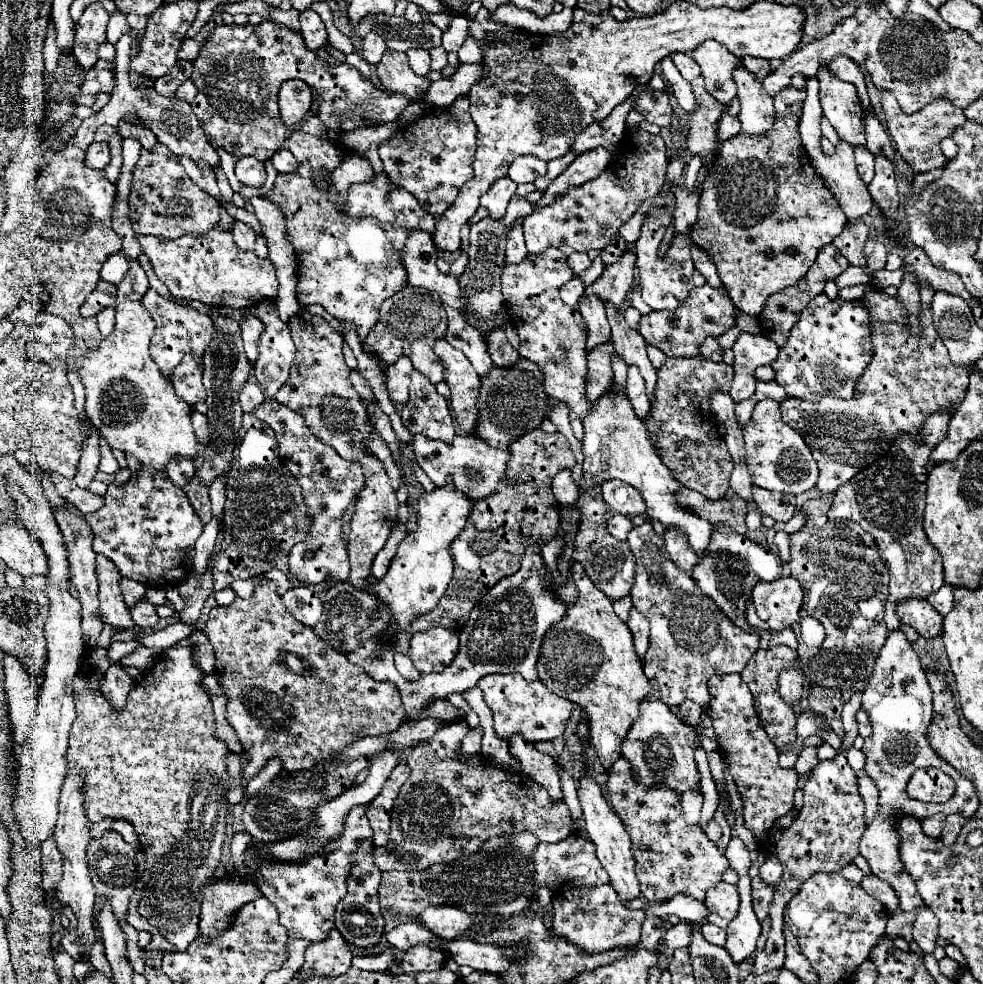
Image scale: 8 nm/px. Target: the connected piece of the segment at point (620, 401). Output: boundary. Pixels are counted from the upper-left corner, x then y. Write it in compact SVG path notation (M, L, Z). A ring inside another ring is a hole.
M608 392L608 396L602 396L596 402L596 412L592 412L588 420L584 420L582 450L584 450L582 468L586 474L584 478L588 488L602 484L604 480L610 480L610 478L620 478L632 484L644 496L648 506L646 514L652 520L658 520L666 528L680 528L686 534L688 544L698 558L704 558L706 554L710 554L708 546L716 526L678 502L678 494L684 486L672 476L670 468L662 462L660 452L656 444L652 442L646 424L632 412L632 404L628 404L626 396L614 398Z

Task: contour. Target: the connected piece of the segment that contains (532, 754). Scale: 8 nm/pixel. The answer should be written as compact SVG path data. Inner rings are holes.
M514 736L510 740L512 756L518 756L522 764L522 772L538 782L542 788L548 790L548 796L552 800L562 798L562 782L560 782L560 764L546 754L540 754L532 744L526 740L520 740L520 736Z

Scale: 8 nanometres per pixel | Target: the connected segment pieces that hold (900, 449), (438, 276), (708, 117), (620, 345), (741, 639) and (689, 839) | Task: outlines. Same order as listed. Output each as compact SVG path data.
M952 406L928 414L920 426L918 438L900 432L884 456L880 456L872 466L860 470L852 480L834 492L832 508L828 512L832 522L858 522L864 532L874 538L876 552L884 560L890 574L890 596L886 600L884 616L888 630L900 626L900 620L894 612L896 600L904 600L908 596L926 598L930 592L936 592L944 586L942 556L924 534L922 516L926 508L928 458L936 444L940 444L940 440L944 440L948 434L948 422L952 414Z
M412 232L408 244L404 246L404 266L408 268L410 286L422 286L432 292L438 292L448 306L466 312L468 296L460 288L458 278L440 272L436 260L438 250L432 242L432 236L424 232Z
M702 76L692 82L692 92L698 100L698 108L694 114L690 114L688 138L684 142L684 148L688 148L690 156L698 154L702 156L702 160L708 160L708 156L716 148L716 128L724 106L720 106L714 96L708 96Z
M606 308L608 314L608 322L612 328L612 344L616 348L616 354L626 362L626 366L636 366L640 370L640 374L646 380L646 392L650 402L654 402L654 388L656 388L656 368L650 364L648 356L646 356L646 346L644 346L644 338L630 330L628 324L624 322L624 316L616 310L616 308Z
M650 522L636 526L632 536L628 536L628 544L636 558L636 582L630 598L650 622L650 646L644 656L644 674L658 688L664 704L674 706L692 700L700 706L708 706L708 678L714 674L740 672L748 664L752 652L758 650L758 634L736 628L708 596L702 596L696 582L672 564L664 552L664 538L654 532Z
M620 758L608 772L608 800L630 834L636 876L648 902L666 902L678 894L686 894L702 902L706 890L722 881L722 874L730 867L728 859L700 830L700 826L686 824L680 798L672 790L664 786L644 788L632 784L628 762Z

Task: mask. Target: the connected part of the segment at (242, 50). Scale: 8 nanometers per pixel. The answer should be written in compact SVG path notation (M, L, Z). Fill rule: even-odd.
M262 22L258 28L252 24L222 24L212 30L210 38L200 48L200 56L192 64L194 70L190 80L198 88L192 100L192 112L204 128L208 142L214 148L226 148L238 158L256 156L266 162L286 140L288 128L284 128L284 120L278 112L278 90L284 80L304 80L315 89L322 96L318 118L326 128L338 134L388 124L408 106L404 96L394 96L376 88L374 82L364 78L354 66L342 62L328 64L304 46L302 36L276 22ZM232 54L244 56L246 60L208 62L210 56L228 58Z

